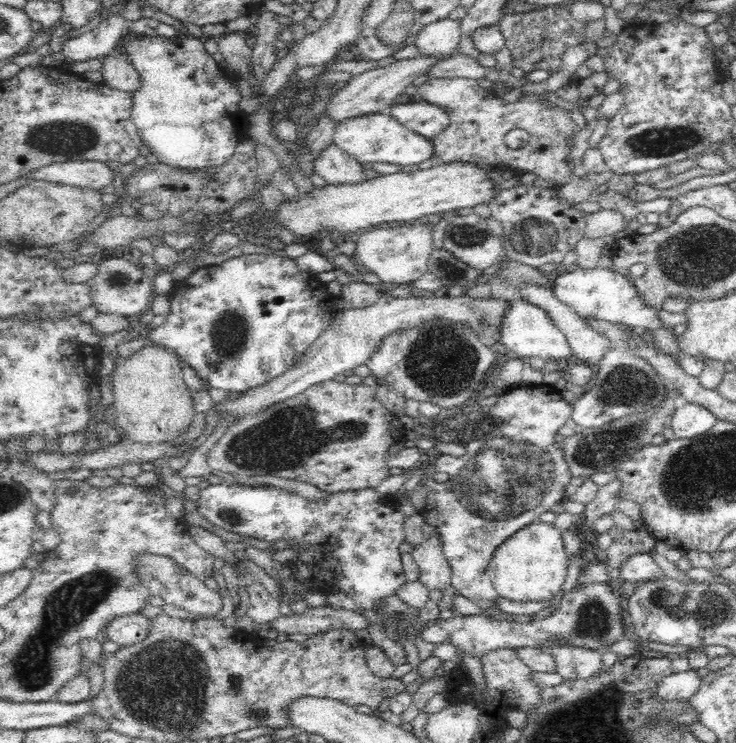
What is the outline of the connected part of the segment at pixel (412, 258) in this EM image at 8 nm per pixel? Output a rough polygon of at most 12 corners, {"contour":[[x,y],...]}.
{"contour":[[434,224],[377,226],[356,236],[382,288],[428,271]]}

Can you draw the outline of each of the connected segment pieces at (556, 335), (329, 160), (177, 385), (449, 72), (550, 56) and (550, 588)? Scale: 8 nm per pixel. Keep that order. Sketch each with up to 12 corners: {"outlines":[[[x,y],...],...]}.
{"outlines":[[[511,302],[500,343],[510,356],[566,367],[573,353],[546,311]],[[330,142],[315,159],[327,184],[367,180],[362,163]],[[144,346],[117,362],[124,438],[162,444],[196,413],[176,354]],[[477,57],[438,60],[428,78],[485,78]],[[569,4],[505,14],[513,66],[556,74],[586,40]],[[538,521],[497,546],[487,574],[498,596],[540,602],[569,563],[562,531]]]}

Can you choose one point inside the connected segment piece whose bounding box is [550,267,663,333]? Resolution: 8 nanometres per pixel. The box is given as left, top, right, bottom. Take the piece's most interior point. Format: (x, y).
(599, 293)

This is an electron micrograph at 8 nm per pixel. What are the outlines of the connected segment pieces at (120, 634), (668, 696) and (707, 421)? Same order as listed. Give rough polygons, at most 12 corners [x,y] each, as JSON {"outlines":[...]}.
{"outlines":[[[138,613],[114,618],[103,632],[119,646],[150,634],[150,618]],[[692,669],[672,673],[658,683],[665,701],[687,703],[701,678]],[[683,402],[671,417],[676,439],[714,427],[706,408]]]}

